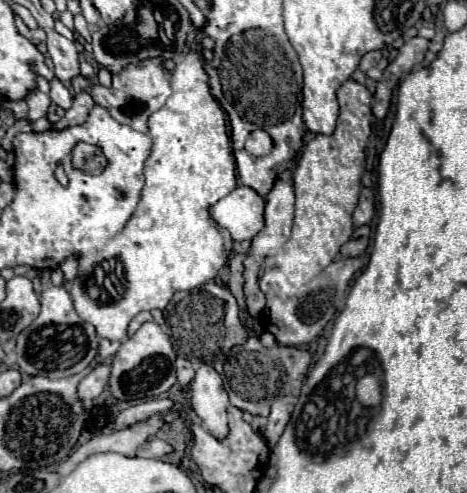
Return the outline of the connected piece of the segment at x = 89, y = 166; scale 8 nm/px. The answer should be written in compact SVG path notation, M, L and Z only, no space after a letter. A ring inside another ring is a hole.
M88 143L76 145L76 149L72 151L72 159L74 165L86 173L100 173L100 167L106 165L106 157L102 155L102 151Z

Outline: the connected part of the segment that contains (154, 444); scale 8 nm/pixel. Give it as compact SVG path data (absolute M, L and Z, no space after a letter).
M150 439L150 441L146 441L144 445L138 447L136 455L140 455L140 457L162 457L166 453L170 453L168 443L162 443L160 439Z

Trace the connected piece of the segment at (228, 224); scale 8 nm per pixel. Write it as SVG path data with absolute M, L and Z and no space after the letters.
M238 185L212 207L214 221L228 229L234 241L252 239L264 227L264 197Z

